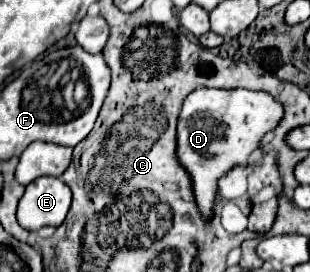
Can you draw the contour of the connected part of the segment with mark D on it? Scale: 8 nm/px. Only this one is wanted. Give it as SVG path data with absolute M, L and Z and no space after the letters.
M200 89L184 99L176 127L176 159L190 175L202 221L210 221L214 215L220 177L234 167L248 167L248 157L260 149L264 135L274 131L282 117L282 103L266 91Z

